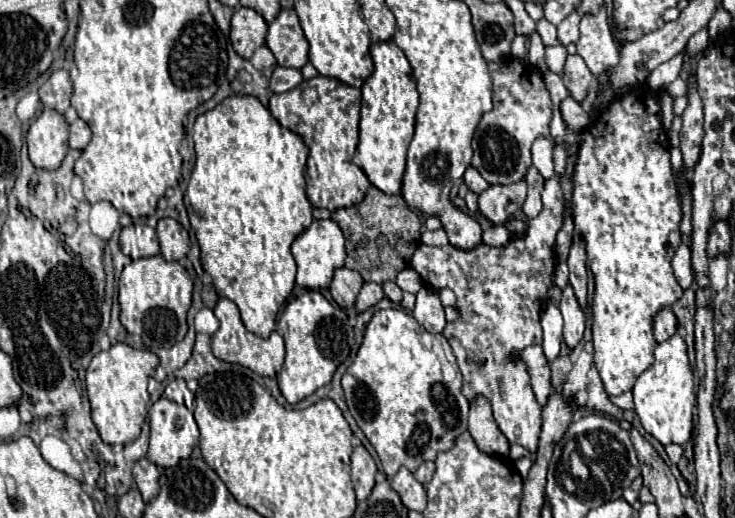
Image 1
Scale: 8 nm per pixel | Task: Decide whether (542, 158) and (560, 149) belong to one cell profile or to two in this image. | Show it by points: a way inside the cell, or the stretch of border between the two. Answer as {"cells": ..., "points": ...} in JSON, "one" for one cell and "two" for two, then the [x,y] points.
{"cells":"two","points":[[554,143],[552,153],[556,175]]}

